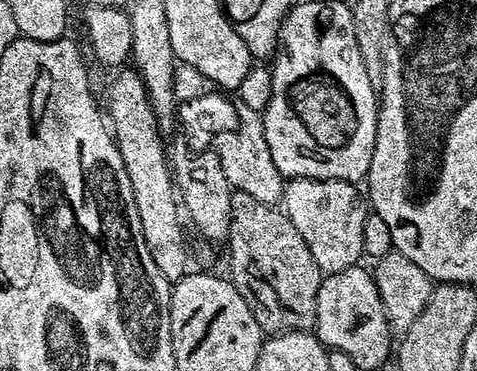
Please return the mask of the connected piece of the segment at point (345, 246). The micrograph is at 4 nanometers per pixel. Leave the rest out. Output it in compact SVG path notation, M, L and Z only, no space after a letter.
M294 178L284 187L282 209L294 228L298 228L298 236L306 240L306 248L310 248L314 256L314 264L318 264L325 275L342 272L365 257L362 224L366 224L370 210L365 195L356 189L353 183L333 178Z

